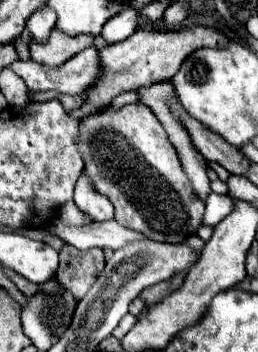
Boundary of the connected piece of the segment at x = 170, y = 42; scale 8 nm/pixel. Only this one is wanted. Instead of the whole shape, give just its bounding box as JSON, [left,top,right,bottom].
[68,25,228,119]

